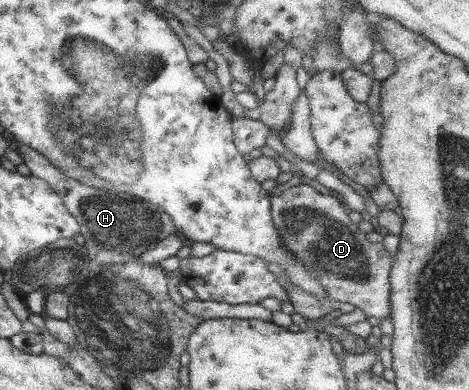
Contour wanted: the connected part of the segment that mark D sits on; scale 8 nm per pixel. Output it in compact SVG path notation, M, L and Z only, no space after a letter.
M303 183L278 196L271 196L271 215L283 246L305 265L307 272L327 291L326 295L332 300L358 307L365 317L385 318L389 315L388 278L393 259L381 243L370 243L366 239L348 218L347 211L334 196L320 194Z

